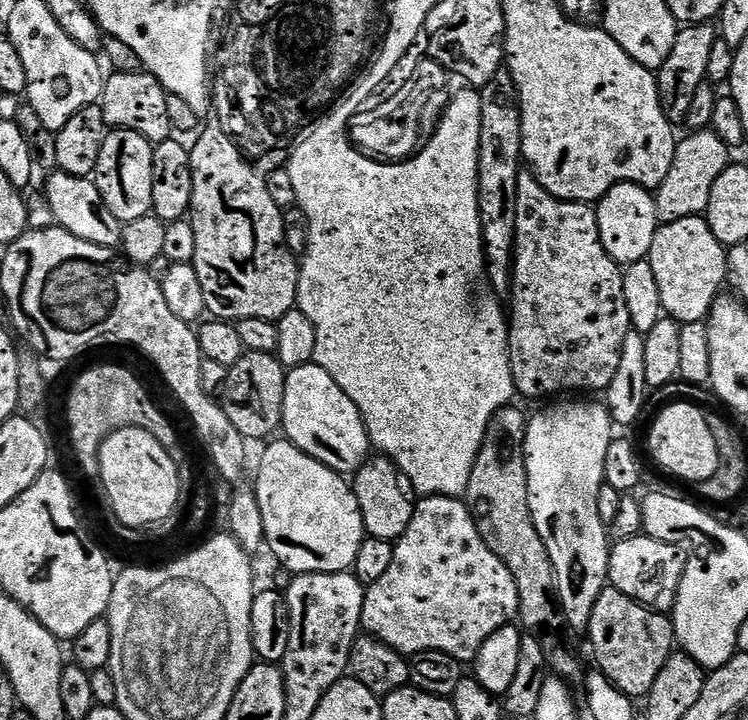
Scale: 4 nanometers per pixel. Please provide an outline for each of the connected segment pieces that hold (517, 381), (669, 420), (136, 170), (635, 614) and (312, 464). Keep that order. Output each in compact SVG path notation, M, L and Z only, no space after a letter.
M521 170L518 174L518 222L516 223L516 250L512 258L512 291L510 315L508 316L508 349L510 350L510 370L514 374L514 386L517 393L528 400L544 400L560 398L565 394L607 393L610 382L614 382L614 374L618 371L618 362L622 358L622 342L626 342L626 334L633 331L630 322L630 310L626 306L626 290L622 290L624 274L621 265L606 254L606 246L602 246L602 238L598 230L596 209L591 203L578 200L559 200L554 198L536 181L531 171Z
M672 404L662 409L648 432L648 448L658 467L665 468L680 480L689 480L692 486L700 485L718 470L718 446L714 434L710 434L705 409L696 404Z
M125 128L109 131L102 142L102 154L98 154L98 166L94 173L96 189L102 194L102 202L124 224L134 218L149 215L152 210L152 187L154 186L154 145L142 134Z
M611 586L594 602L586 636L592 639L595 667L604 672L618 690L633 698L647 697L677 643L676 630L665 613L642 606Z
M287 438L279 439L273 439L271 441L273 444L261 454L260 465L256 468L256 481L254 481L258 506L262 506L262 526L266 526L265 541L268 541L271 549L277 554L281 569L288 571L289 568L289 573L349 571L355 565L356 559L358 558L358 546L362 546L362 542L366 539L364 523L362 522L362 510L358 510L358 498L354 498L351 483L341 473L330 470L322 462L318 462L314 458L307 456L302 450L298 450L298 446L291 444Z

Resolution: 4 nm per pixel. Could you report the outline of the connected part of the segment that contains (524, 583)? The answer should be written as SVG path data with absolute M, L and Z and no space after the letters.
M516 407L499 408L492 415L480 453L476 455L476 465L470 474L466 503L486 546L498 554L510 570L514 586L518 586L519 623L527 635L536 636L542 642L542 654L546 654L549 673L570 686L580 686L586 679L586 667L579 654L571 652L574 636L556 599L554 566L550 562L550 554L546 554L546 542L542 542L534 526L528 501L524 443L529 417Z

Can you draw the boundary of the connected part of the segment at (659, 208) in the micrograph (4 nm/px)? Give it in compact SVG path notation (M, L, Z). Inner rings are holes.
M700 130L679 141L674 162L664 185L655 193L656 218L660 224L678 222L678 218L690 218L707 209L710 190L714 182L727 170L730 163L728 143L711 130Z

